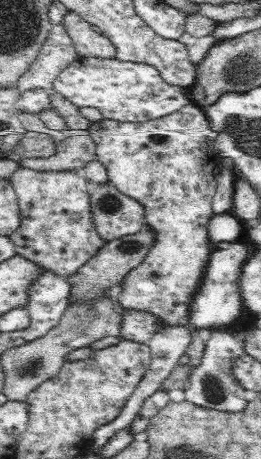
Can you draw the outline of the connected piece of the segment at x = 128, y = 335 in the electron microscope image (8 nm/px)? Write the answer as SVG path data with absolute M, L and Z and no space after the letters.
M125 310L122 315L120 334L124 339L146 344L160 328L160 322L149 313Z

